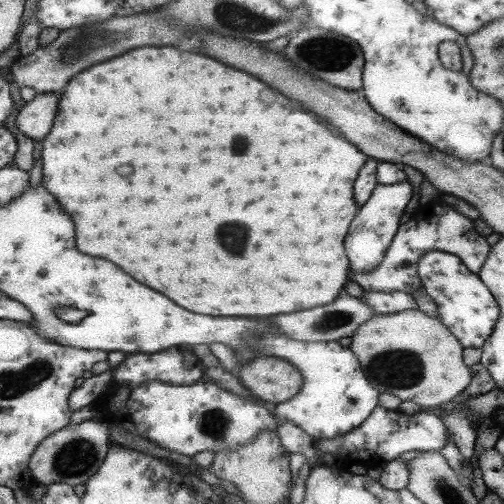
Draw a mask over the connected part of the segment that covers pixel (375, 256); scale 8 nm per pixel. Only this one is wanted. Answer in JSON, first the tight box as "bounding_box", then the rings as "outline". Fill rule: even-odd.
{"bounding_box":[348,180,414,272],"outline":[[[408,180],[391,185],[378,184],[371,197],[359,207],[360,214],[352,222],[352,234],[348,234],[348,258],[352,258],[352,272],[372,272],[387,254],[388,246],[400,226],[400,216],[405,213],[414,188]]]}

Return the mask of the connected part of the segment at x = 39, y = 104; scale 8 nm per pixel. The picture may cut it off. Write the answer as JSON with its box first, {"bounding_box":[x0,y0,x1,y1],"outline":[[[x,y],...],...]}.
{"bounding_box":[16,94,60,140],"outline":[[[37,94],[30,102],[25,103],[16,116],[16,127],[20,133],[34,140],[43,140],[50,132],[54,116],[58,112],[60,94]]]}

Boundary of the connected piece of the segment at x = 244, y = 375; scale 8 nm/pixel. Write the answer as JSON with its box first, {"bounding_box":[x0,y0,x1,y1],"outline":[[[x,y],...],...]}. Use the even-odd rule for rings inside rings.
{"bounding_box":[240,355,303,402],"outline":[[[260,355],[242,365],[240,383],[262,402],[290,401],[303,388],[303,375],[284,358]]]}

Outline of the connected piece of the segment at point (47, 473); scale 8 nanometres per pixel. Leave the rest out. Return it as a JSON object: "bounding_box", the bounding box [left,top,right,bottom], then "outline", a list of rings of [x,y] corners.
{"bounding_box":[30,421,111,485],"outline":[[[84,421],[80,424],[70,424],[47,437],[31,454],[30,469],[35,482],[40,485],[52,483],[86,484],[90,481],[111,451],[108,444],[109,427],[105,423]]]}

